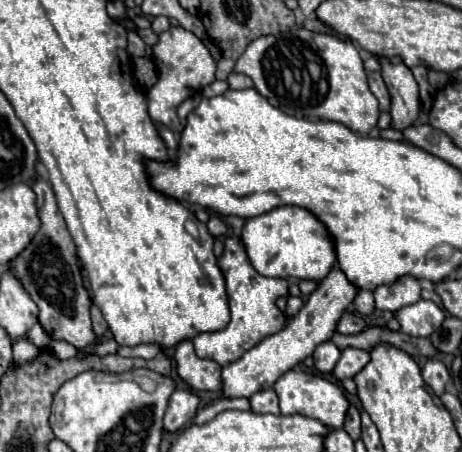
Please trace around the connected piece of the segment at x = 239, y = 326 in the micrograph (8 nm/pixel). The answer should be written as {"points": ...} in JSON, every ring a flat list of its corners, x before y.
{"points":[[228,238,224,242,224,254,218,260,218,266,222,268,224,278,226,278,226,292,230,296,232,320,220,332,198,334,194,338,194,348,198,348,196,354,200,358,210,358,210,360,216,360,220,366,226,366,226,364,238,360,242,352,260,344,266,336,272,336,286,326,286,316,282,310,278,310,276,300,280,296,288,296,288,280,260,276,252,268,242,242,236,238]]}

